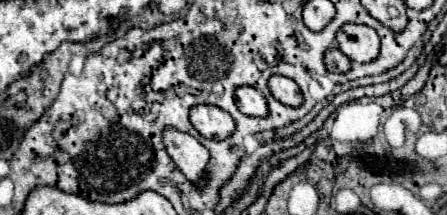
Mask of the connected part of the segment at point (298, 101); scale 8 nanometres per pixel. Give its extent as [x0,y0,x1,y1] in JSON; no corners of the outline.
[268,76,304,108]

